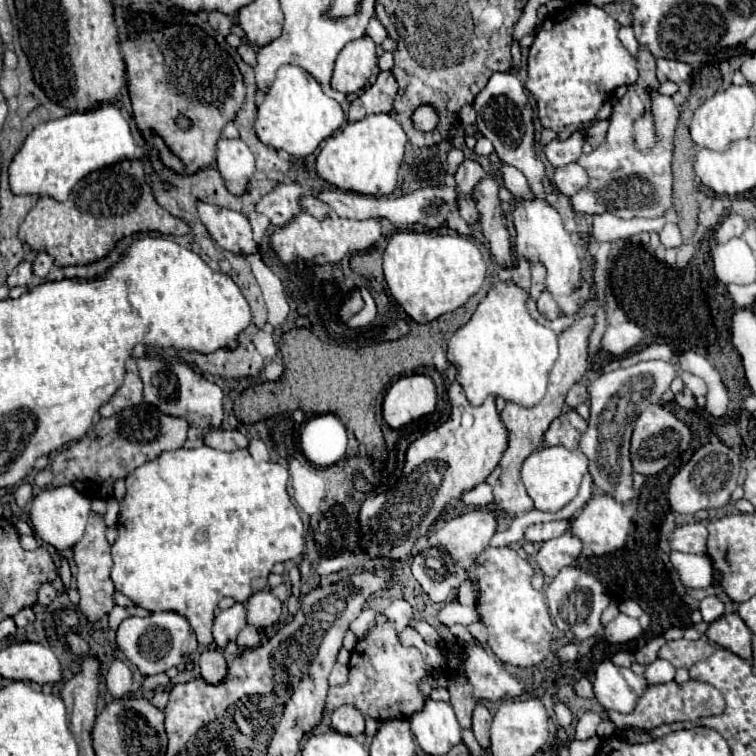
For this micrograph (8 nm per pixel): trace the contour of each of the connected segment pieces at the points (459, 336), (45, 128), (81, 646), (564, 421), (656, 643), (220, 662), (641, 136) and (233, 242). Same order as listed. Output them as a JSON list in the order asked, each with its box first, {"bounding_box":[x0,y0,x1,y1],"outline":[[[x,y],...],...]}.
[{"bounding_box":[447,280,557,406],"outline":[[[513,280],[497,282],[495,286],[491,286],[487,296],[479,302],[471,320],[451,336],[447,346],[447,358],[453,366],[457,366],[459,370],[457,382],[465,388],[467,400],[473,406],[479,406],[489,394],[503,396],[505,400],[513,400],[521,406],[535,406],[545,396],[547,376],[557,360],[557,334],[551,328],[541,326],[529,314],[527,300],[529,300],[529,292],[517,286]]]},{"bounding_box":[9,104,135,202],"outline":[[[101,104],[91,112],[73,112],[35,126],[9,164],[9,186],[13,194],[37,194],[63,202],[71,188],[89,172],[133,156],[135,140],[129,122],[121,116],[119,108]]]},{"bounding_box":[67,634,89,656],"outline":[[[69,634],[69,636],[67,636],[67,642],[69,642],[71,650],[73,650],[77,656],[87,656],[89,644],[87,644],[83,638],[79,638],[77,634]]]},{"bounding_box":[545,412,587,450],"outline":[[[565,412],[545,432],[545,446],[565,446],[569,450],[579,448],[579,440],[587,430],[587,422],[575,412]]]},{"bounding_box":[635,636,665,664],"outline":[[[663,636],[649,640],[649,642],[647,642],[647,644],[645,644],[637,654],[635,654],[637,662],[639,662],[639,664],[651,664],[651,662],[657,658],[657,650],[659,650],[663,644],[665,644]]]},{"bounding_box":[199,650,227,686],"outline":[[[207,650],[201,654],[199,658],[199,666],[201,666],[201,678],[205,678],[205,682],[217,686],[225,680],[227,674],[227,664],[223,658],[221,650]]]},{"bounding_box":[635,118,655,148],"outline":[[[639,118],[635,122],[635,136],[637,136],[637,146],[639,148],[649,148],[655,144],[655,134],[653,134],[653,122],[651,118]]]},{"bounding_box":[199,204,259,256],"outline":[[[201,204],[199,218],[221,248],[243,256],[259,252],[259,246],[253,240],[251,224],[243,214],[213,204]]]}]

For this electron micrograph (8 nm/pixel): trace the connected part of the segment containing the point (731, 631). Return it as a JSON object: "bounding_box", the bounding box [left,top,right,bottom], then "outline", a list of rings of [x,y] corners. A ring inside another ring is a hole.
{"bounding_box":[705,614,751,662],"outline":[[[725,614],[717,618],[713,624],[709,624],[705,636],[713,644],[723,646],[743,660],[751,662],[751,630],[745,626],[739,614]]]}

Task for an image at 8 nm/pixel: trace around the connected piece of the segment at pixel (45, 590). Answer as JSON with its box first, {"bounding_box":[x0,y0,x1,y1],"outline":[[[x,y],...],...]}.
{"bounding_box":[39,582,57,606],"outline":[[[45,582],[45,584],[39,588],[39,604],[41,604],[41,606],[49,606],[55,598],[57,598],[55,588],[53,588],[49,582]]]}

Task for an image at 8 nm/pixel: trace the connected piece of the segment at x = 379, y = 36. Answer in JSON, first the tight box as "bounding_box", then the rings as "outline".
{"bounding_box":[365,18,387,46],"outline":[[[373,18],[373,20],[369,22],[369,26],[367,26],[365,34],[367,34],[367,36],[369,36],[377,46],[381,46],[381,42],[387,38],[387,32],[385,32],[385,28],[379,24],[379,20],[377,20],[377,18]]]}

